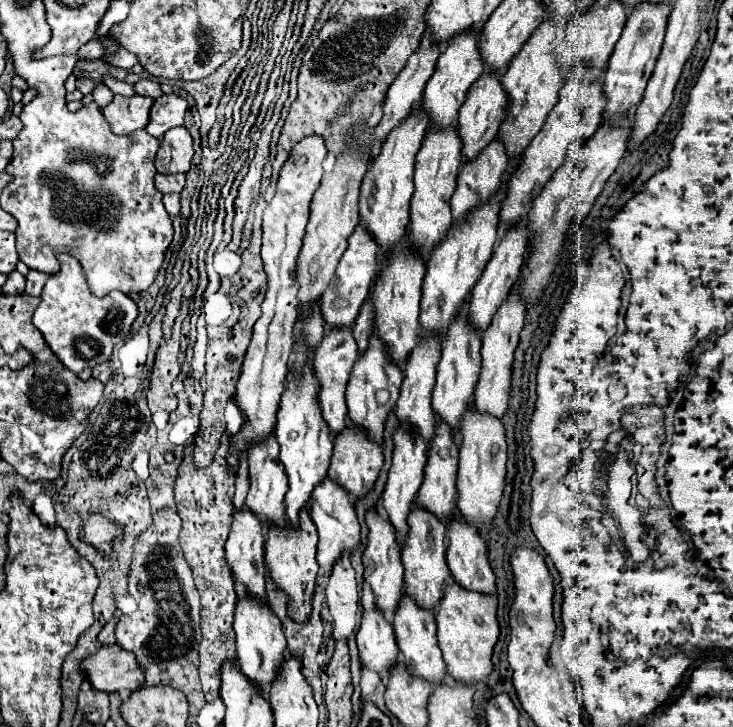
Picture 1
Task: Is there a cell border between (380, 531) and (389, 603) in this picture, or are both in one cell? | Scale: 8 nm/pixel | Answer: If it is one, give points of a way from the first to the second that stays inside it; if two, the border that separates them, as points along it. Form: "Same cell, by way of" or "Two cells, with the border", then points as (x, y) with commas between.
Same cell, by way of (386, 566)

